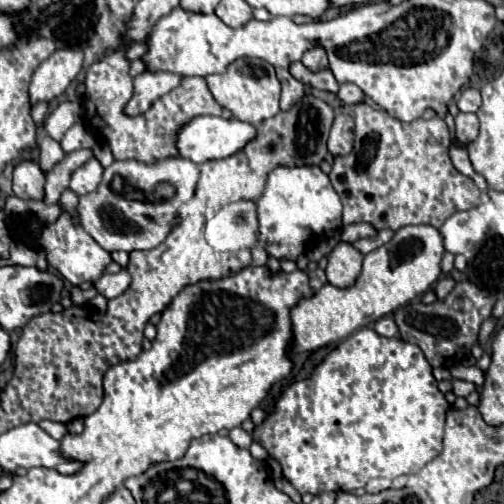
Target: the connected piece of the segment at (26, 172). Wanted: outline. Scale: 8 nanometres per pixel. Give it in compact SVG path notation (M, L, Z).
M33 160L21 162L13 172L13 192L23 200L41 200L43 184L45 184L45 174Z

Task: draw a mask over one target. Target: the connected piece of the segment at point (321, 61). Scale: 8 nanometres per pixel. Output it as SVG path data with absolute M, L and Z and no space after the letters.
M315 48L315 50L309 50L305 52L303 60L301 60L311 72L319 72L319 70L325 70L327 68L327 54L323 48Z

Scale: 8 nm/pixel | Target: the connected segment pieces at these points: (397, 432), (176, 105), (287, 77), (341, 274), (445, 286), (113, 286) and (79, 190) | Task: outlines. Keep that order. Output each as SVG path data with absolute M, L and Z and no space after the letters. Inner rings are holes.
M361 328L355 334L351 334L349 338L345 338L313 372L311 378L301 380L301 382L293 382L279 398L279 402L275 404L275 410L269 414L269 418L261 424L255 426L253 430L253 438L259 440L269 454L281 462L283 466L283 478L289 480L301 494L309 492L309 494L319 494L323 490L333 490L333 492L351 492L357 488L365 488L365 484L371 478L397 478L403 474L415 474L419 472L427 462L431 462L435 456L439 456L441 452L441 442L443 442L443 426L445 426L445 416L447 416L449 404L445 400L445 396L439 392L437 388L437 380L433 378L431 372L431 364L425 360L421 348L417 344L409 344L403 342L401 338L383 338L379 336L373 328Z
M123 44L123 48L113 48L109 54L99 52L95 62L89 66L85 76L85 122L89 128L95 128L101 142L111 148L115 160L139 160L143 164L155 164L159 160L179 156L175 148L175 132L193 120L195 116L205 114L221 114L221 106L215 102L209 92L205 78L195 76L193 82L187 82L187 98L159 98L151 104L151 108L139 116L127 116L125 106L133 96L133 78L129 76L129 60L127 50L131 44Z
M277 68L277 78L283 86L283 94L281 94L281 110L291 110L299 100L303 100L305 96L305 86L301 82L297 82L289 70L285 68Z
M339 242L329 254L329 264L325 270L329 284L335 284L335 288L349 288L359 278L361 264L363 254L351 244Z
M449 276L441 278L441 280L437 282L437 286L435 286L435 294L437 294L437 298L443 300L443 298L453 290L453 286L455 286L455 280L453 280L453 278L449 278Z
M121 268L117 274L103 274L97 282L95 288L99 294L103 294L105 298L117 298L121 296L131 284L131 274L127 272L127 268Z
M91 158L91 160L87 160L87 164L79 166L71 174L69 190L73 190L77 196L93 192L97 188L97 184L101 182L101 174L103 174L103 166L95 158Z

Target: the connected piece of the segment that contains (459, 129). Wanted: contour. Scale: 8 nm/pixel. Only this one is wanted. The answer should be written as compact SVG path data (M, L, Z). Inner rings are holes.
M459 112L455 116L455 138L463 144L469 144L477 138L479 132L479 120L475 114L463 114Z

